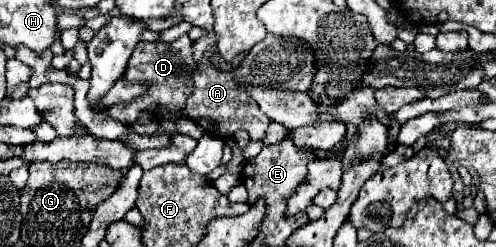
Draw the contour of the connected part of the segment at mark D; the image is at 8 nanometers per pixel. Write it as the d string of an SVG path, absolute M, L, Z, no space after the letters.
M183 34L181 38L177 38L171 44L139 42L133 50L125 76L129 78L129 82L147 82L147 86L151 86L151 90L147 90L147 94L143 94L143 98L137 98L135 102L113 106L111 110L107 110L107 114L117 118L125 126L131 126L143 110L151 112L151 114L159 114L159 116L163 116L167 112L183 110L185 100L191 94L191 74L195 72L195 66L197 64L191 56L191 40L187 34Z

